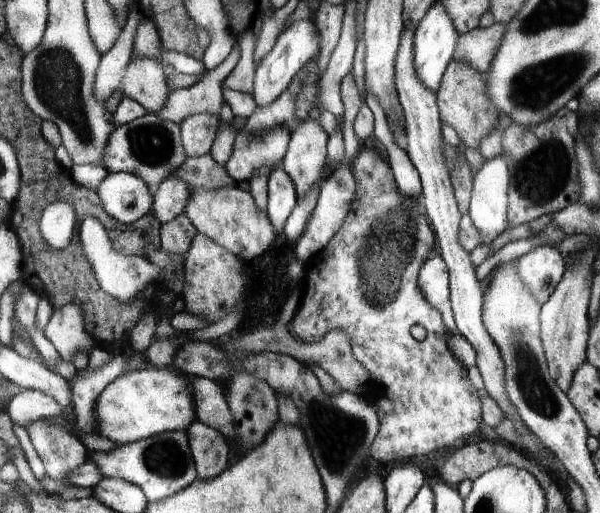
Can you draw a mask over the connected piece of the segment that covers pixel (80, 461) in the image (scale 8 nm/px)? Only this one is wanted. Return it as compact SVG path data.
M47 418L31 422L27 430L47 474L62 485L75 486L71 474L89 462L90 445Z

